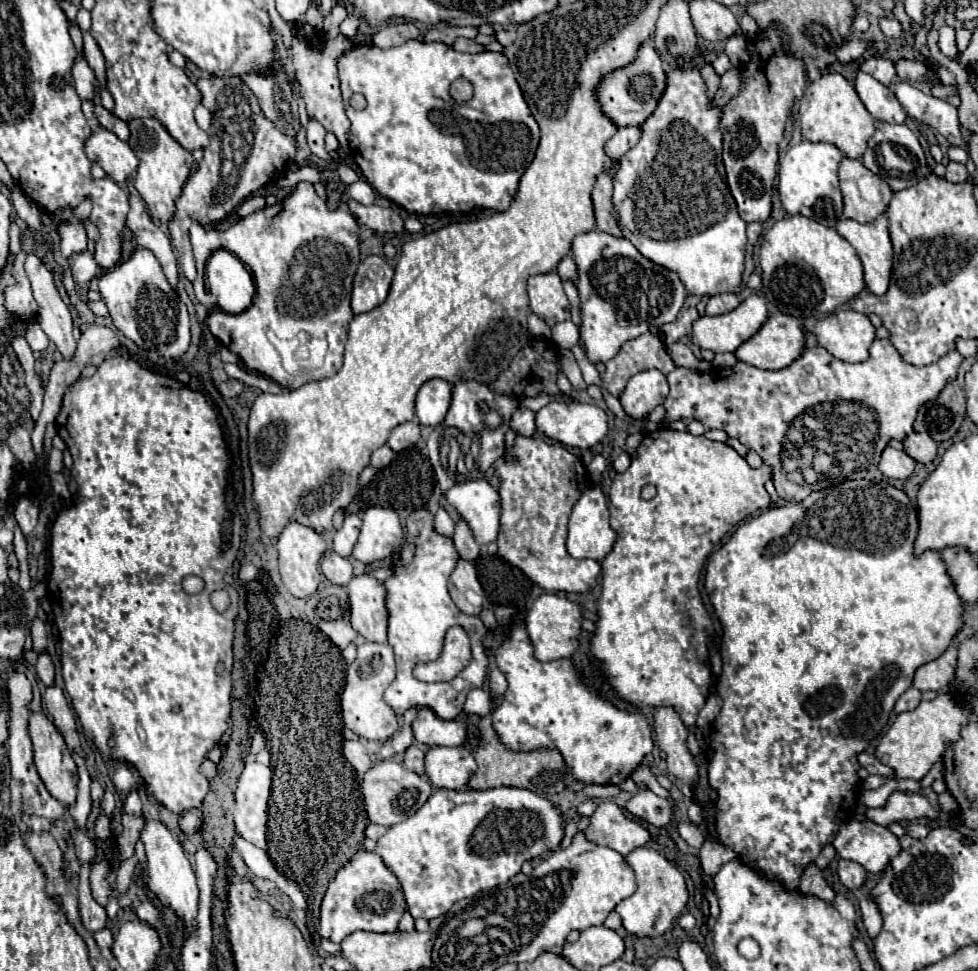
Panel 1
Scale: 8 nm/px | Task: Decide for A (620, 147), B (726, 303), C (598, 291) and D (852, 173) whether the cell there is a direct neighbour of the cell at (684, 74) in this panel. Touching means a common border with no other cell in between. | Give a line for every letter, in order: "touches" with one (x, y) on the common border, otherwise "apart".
A: touches (635, 144)
B: touches (723, 292)
C: touches (656, 263)
D: apart

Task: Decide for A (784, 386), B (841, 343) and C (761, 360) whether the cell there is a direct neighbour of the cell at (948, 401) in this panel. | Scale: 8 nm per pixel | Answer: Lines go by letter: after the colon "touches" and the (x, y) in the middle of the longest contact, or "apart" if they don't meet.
A: touches (932, 399)
B: apart
C: apart

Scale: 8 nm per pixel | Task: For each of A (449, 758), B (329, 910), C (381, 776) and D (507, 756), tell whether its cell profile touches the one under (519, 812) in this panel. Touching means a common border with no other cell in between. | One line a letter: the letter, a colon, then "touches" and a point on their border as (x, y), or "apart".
A: touches (450, 789)
B: touches (395, 876)
C: touches (414, 812)
D: touches (508, 786)

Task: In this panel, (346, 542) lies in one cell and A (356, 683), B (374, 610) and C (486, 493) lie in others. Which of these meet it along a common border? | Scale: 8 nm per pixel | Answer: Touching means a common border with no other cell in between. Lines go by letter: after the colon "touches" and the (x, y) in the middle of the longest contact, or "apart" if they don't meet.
A: apart
B: apart
C: apart

